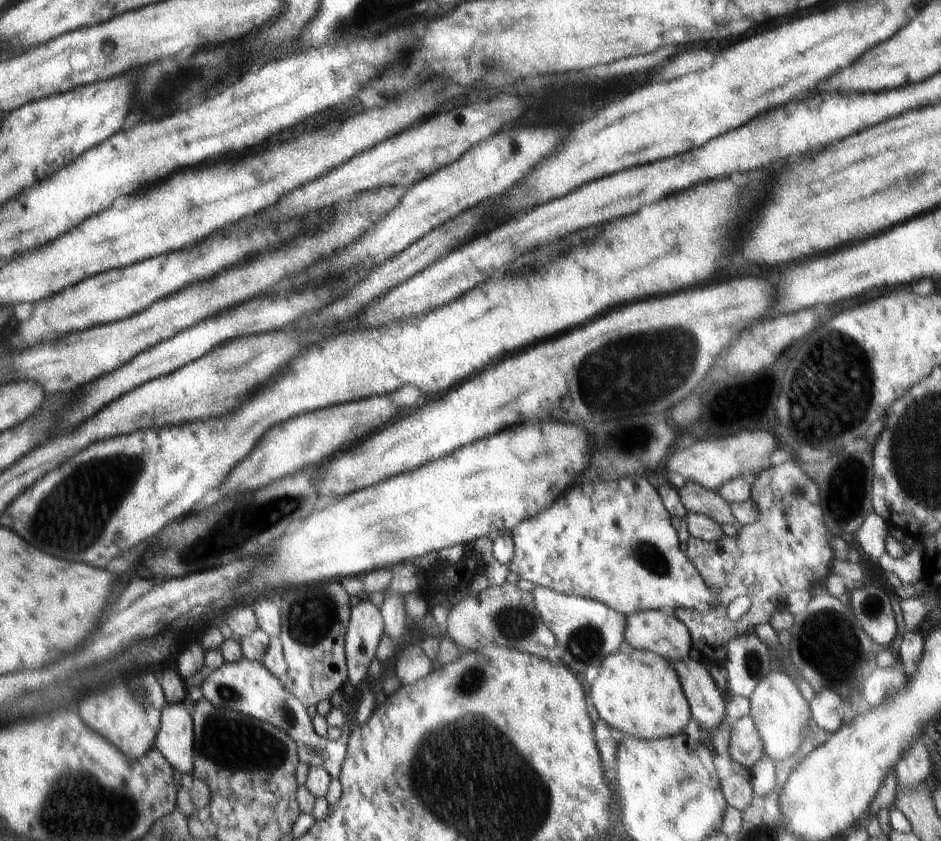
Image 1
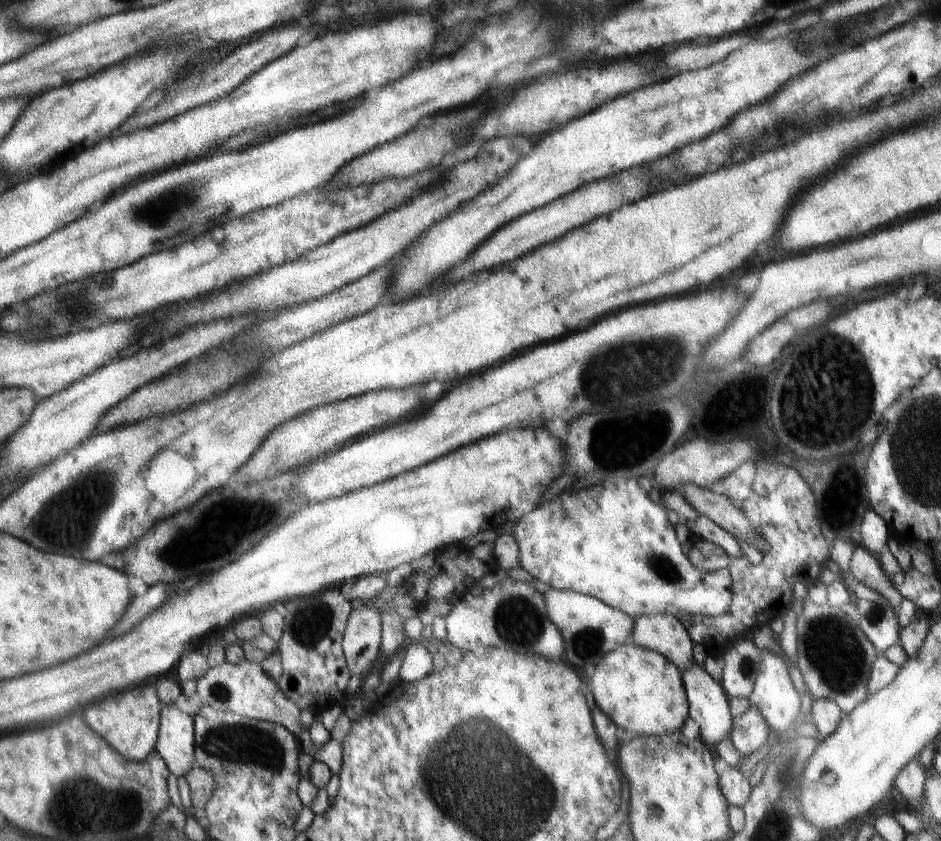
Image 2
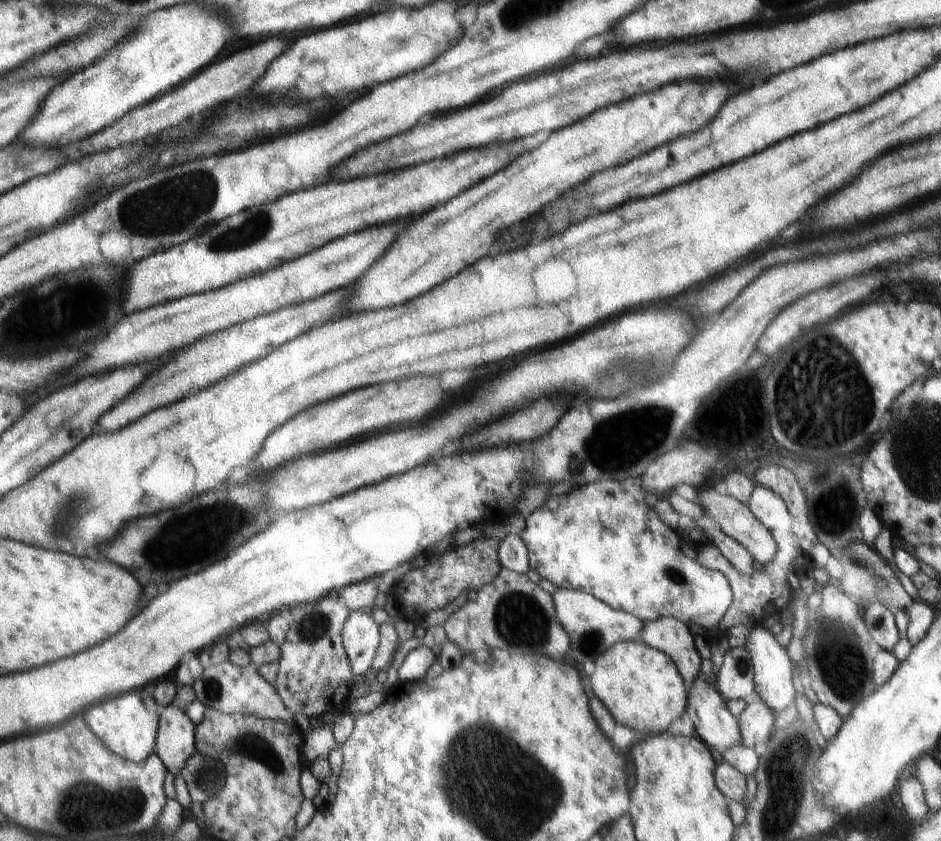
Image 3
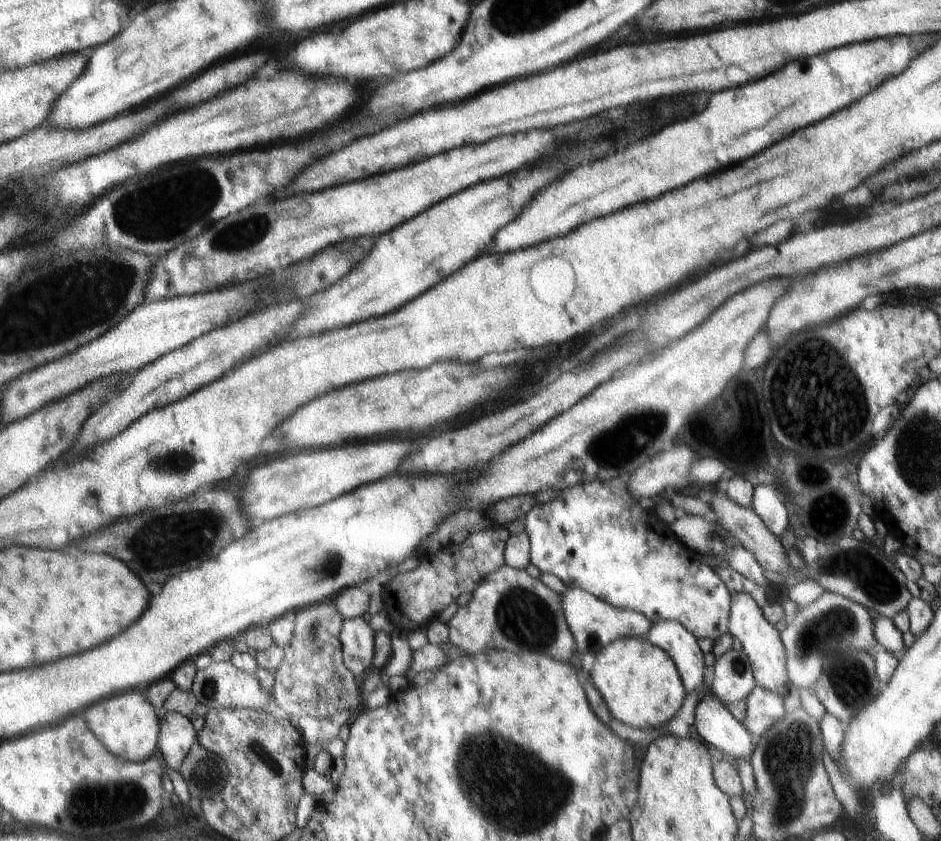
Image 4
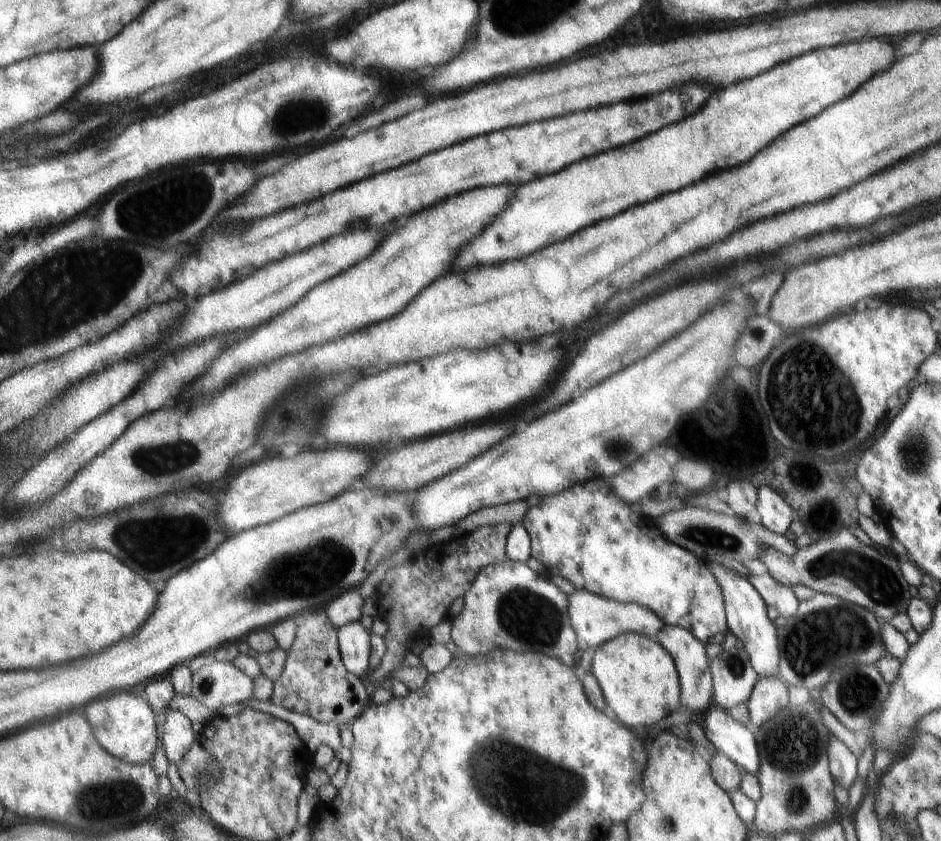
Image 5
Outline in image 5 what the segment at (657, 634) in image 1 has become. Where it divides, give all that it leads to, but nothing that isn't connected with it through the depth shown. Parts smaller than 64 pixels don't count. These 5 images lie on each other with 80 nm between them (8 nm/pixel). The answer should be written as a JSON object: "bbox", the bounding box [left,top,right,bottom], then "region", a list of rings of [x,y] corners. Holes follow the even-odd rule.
{"bbox":[657,625,713,718],"region":[[[664,625],[659,630],[657,642],[668,652],[674,661],[679,676],[680,702],[692,712],[695,712],[698,718],[703,718],[704,712],[713,706],[713,680],[711,677],[711,668],[706,657],[705,646],[691,632],[684,630],[679,626]]]}

